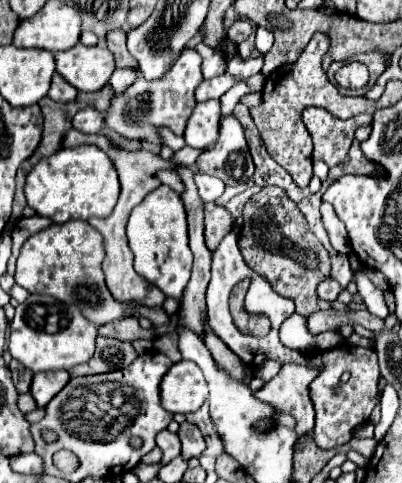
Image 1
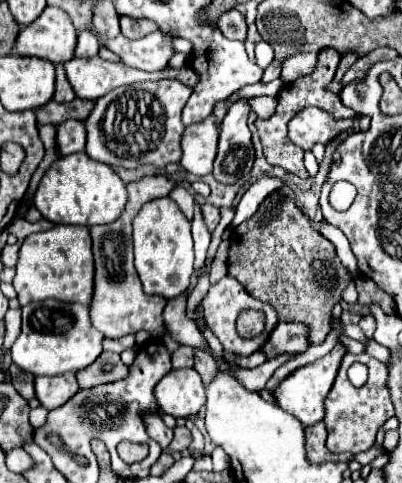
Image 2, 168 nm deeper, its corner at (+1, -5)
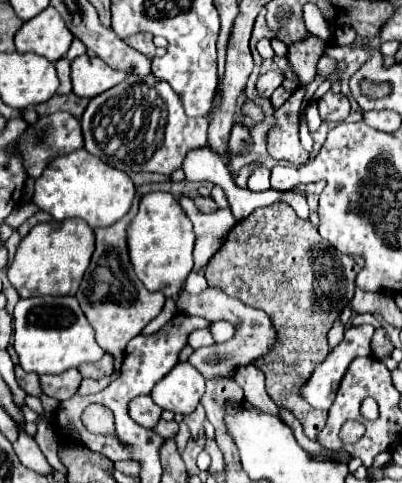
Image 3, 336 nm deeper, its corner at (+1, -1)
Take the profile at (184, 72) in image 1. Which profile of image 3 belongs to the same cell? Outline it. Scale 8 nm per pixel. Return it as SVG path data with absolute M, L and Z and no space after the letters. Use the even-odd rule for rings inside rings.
M129 75L123 83L115 85L115 89L107 89L103 97L93 97L81 117L81 127L85 149L125 173L151 171L169 175L181 167L189 149L207 143L207 119L187 117L183 103L179 103L179 93L153 75L139 79ZM159 97L165 107L159 107Z

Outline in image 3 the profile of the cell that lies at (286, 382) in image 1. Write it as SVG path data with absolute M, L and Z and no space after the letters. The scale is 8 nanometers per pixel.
M359 325L359 327L347 327L343 341L333 347L329 357L321 361L315 367L315 373L305 381L301 393L303 399L315 407L327 411L335 399L337 387L341 377L345 375L349 363L355 357L371 355L371 337L373 337L373 325Z

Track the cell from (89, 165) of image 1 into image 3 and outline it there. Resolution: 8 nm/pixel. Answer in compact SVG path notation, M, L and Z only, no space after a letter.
M85 149L57 157L49 163L43 175L35 181L33 203L41 211L51 213L53 219L63 221L67 217L81 217L89 227L109 227L119 221L131 207L135 197L135 185L127 173L105 165L99 157Z

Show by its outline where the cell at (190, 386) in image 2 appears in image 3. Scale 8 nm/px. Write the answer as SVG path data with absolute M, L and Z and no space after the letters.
M177 363L151 391L153 401L173 413L193 413L205 391L203 375L191 363Z

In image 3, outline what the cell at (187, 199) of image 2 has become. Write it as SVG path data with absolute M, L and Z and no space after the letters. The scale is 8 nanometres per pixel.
M181 197L179 203L193 223L193 231L197 237L193 259L195 259L195 269L201 269L213 257L213 253L223 245L227 233L237 221L229 209L219 209L209 215L201 213L199 209L195 209L191 197Z

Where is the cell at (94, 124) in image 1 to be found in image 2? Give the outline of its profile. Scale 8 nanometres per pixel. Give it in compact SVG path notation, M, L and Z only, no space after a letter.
M67 119L67 121L59 123L57 135L55 135L55 147L59 151L59 157L83 151L85 149L85 137L87 137L87 131L85 131L83 121Z

